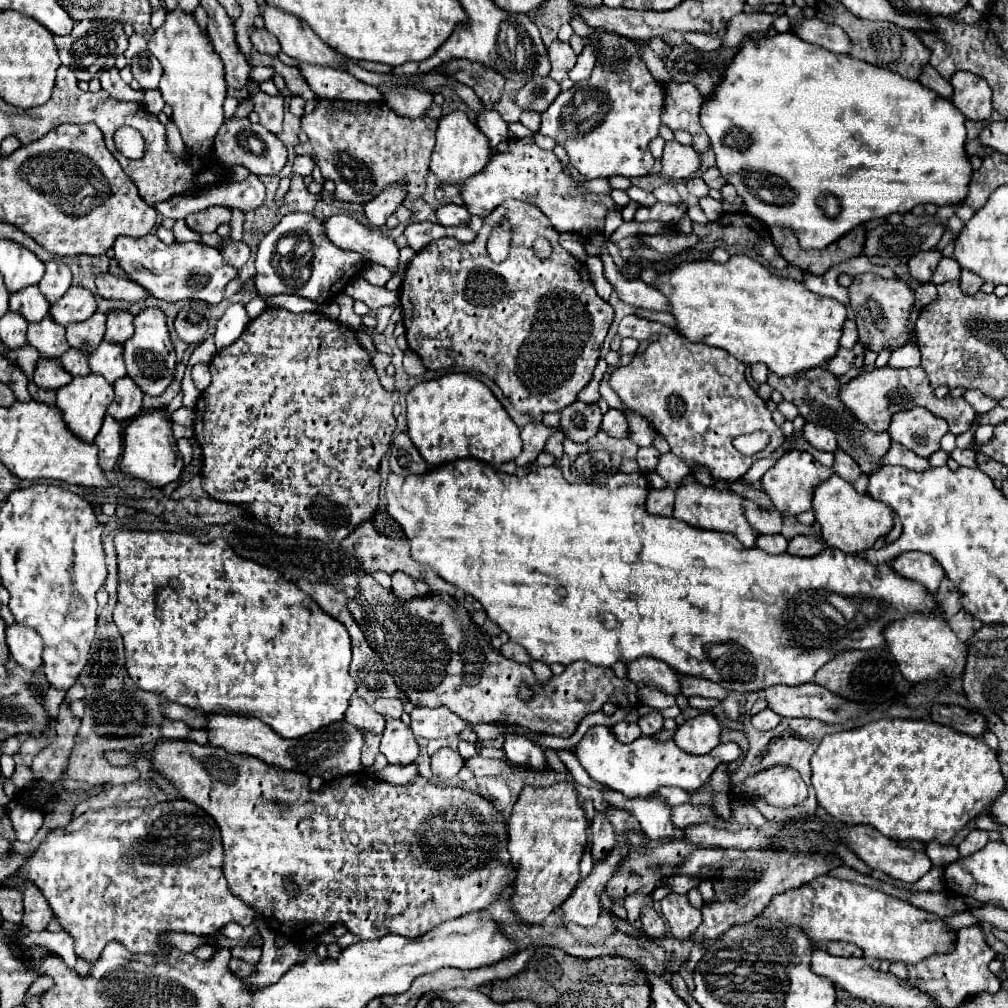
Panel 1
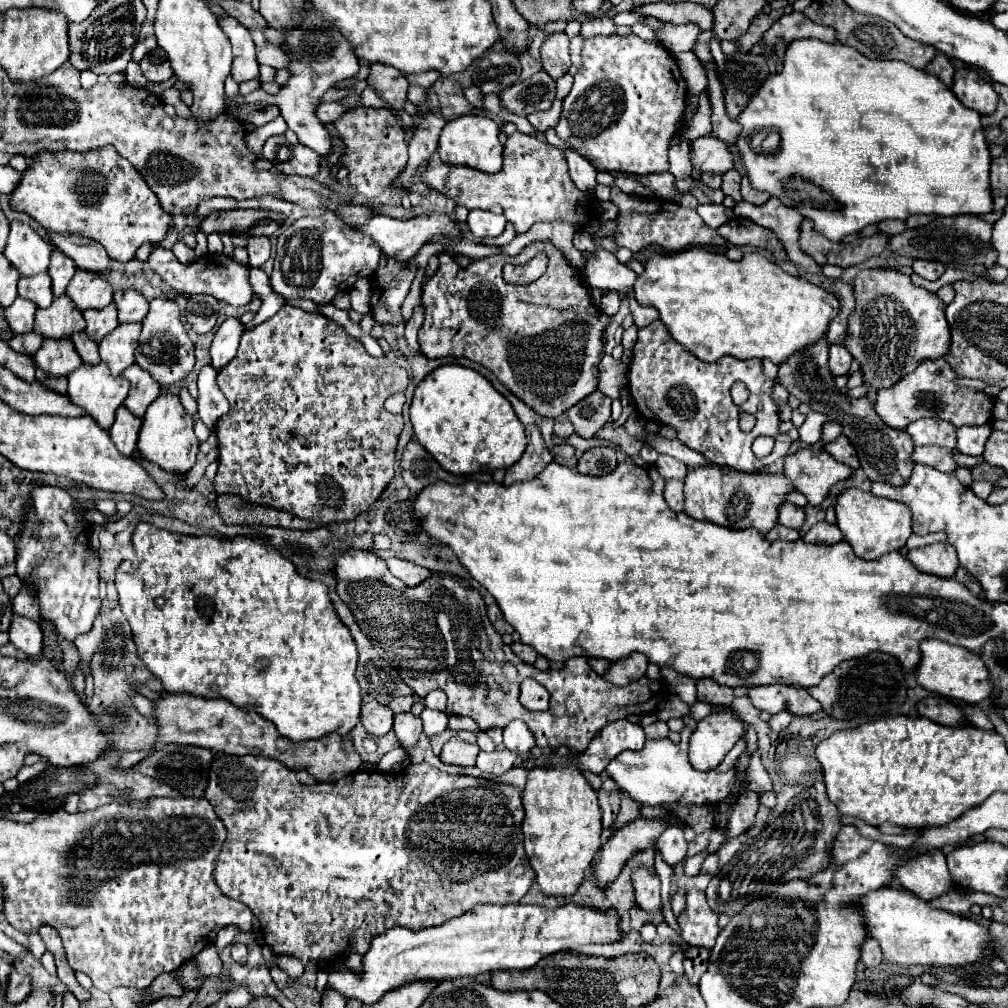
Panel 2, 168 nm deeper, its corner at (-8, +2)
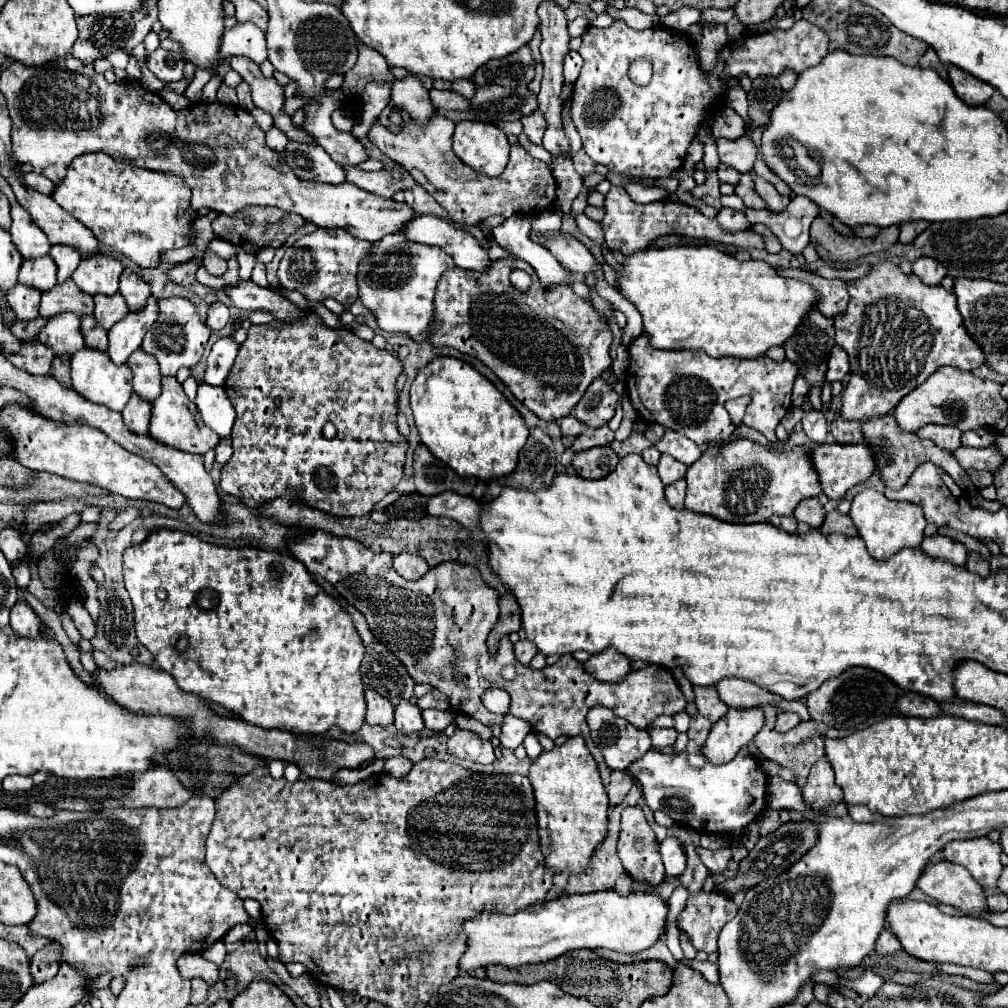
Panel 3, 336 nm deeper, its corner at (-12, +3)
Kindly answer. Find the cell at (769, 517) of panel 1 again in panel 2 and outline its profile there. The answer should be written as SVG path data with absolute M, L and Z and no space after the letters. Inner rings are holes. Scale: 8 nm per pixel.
M782 504L780 506L780 524L788 526L788 528L800 528L806 520L806 512L804 508L798 508L796 504Z

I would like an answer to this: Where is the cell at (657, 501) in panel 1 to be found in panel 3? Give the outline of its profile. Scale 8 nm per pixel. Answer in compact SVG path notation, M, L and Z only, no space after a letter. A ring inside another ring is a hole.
M678 479L676 483L666 487L666 499L674 509L684 509L684 495L686 495L686 481Z

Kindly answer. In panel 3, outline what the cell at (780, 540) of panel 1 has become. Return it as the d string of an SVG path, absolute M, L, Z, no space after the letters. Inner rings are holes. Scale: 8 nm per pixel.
M790 515L790 517L774 517L770 521L774 527L780 527L782 531L788 531L788 533L796 533L796 519Z

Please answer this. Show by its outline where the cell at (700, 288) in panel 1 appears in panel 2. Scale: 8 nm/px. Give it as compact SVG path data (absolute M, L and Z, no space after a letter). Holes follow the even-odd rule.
M690 248L670 256L654 254L644 264L644 272L638 274L634 292L642 306L654 306L658 310L658 320L666 326L670 336L686 352L704 362L716 362L722 356L734 356L738 360L768 358L774 364L782 364L782 360L796 350L820 340L840 308L840 302L834 294L810 284L800 276L784 272L758 252L746 254L740 262L732 262L724 254L714 254L702 248Z

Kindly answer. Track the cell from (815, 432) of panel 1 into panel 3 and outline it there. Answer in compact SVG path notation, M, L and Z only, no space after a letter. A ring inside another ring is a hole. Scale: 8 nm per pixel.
M888 261L874 263L866 277L848 281L850 303L846 311L834 317L836 345L840 345L850 357L850 383L842 395L842 419L868 419L872 415L890 413L898 401L928 379L942 365L952 365L962 371L972 371L982 365L982 351L966 335L962 317L956 309L956 297L942 285L928 287L916 275L906 275L898 265Z

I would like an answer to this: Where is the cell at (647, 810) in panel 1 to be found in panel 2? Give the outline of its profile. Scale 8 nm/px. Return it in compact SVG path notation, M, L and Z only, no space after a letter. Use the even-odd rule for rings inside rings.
M666 828L656 842L656 850L662 854L662 860L672 868L676 864L684 862L684 858L686 858L686 840L684 840L682 830Z

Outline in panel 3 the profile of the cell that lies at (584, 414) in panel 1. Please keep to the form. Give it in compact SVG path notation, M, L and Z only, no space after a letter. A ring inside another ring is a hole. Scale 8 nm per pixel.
M596 379L590 385L590 391L586 391L586 395L578 401L578 407L574 407L574 415L584 425L596 429L612 419L618 399L620 397L618 393L614 393L610 383L606 383L604 379Z

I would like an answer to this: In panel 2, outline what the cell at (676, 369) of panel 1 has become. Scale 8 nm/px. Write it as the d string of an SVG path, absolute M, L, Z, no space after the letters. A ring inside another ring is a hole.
M654 322L638 332L638 340L632 348L632 364L628 368L628 390L634 398L636 410L652 422L672 426L678 432L678 440L700 452L708 462L728 466L742 472L758 472L790 450L790 436L778 434L778 406L772 398L774 380L768 380L762 372L762 360L734 360L724 356L718 362L702 362L696 356L682 350L676 344L662 322ZM734 382L744 382L750 396L738 408L730 398ZM744 410L756 416L756 426L750 432L742 432L738 426L738 412ZM758 436L772 436L776 440L774 450L766 458L756 458L752 442Z

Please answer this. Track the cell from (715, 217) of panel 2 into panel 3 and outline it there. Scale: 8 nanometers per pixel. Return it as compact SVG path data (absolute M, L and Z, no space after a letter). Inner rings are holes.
M722 207L716 215L716 221L722 225L722 229L726 231L744 231L750 229L750 223L746 221L746 217L742 215L742 211L734 211L728 207Z

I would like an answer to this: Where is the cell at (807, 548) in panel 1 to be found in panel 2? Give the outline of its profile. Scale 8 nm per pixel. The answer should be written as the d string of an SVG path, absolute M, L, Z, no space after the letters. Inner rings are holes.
M824 520L824 522L818 522L816 526L812 526L806 532L804 540L810 544L836 544L836 542L842 542L844 536L836 524L828 524Z

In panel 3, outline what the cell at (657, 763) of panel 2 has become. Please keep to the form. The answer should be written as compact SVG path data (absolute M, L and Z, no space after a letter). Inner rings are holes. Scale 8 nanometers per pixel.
M694 715L690 719L688 745L684 751L666 755L662 751L650 749L642 759L634 761L628 767L628 773L642 787L644 801L652 811L664 811L676 823L688 825L698 833L714 831L734 833L736 837L740 837L748 823L766 807L768 777L746 747L740 749L734 761L726 765L714 767L706 763L706 759L702 759L702 745L706 741L706 735L710 733L710 727L712 723L708 719Z

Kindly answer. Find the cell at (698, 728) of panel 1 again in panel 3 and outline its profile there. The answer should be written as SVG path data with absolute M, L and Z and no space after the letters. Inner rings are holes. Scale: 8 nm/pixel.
M728 709L728 713L712 725L702 755L712 765L732 761L734 755L754 739L762 725L762 709Z

